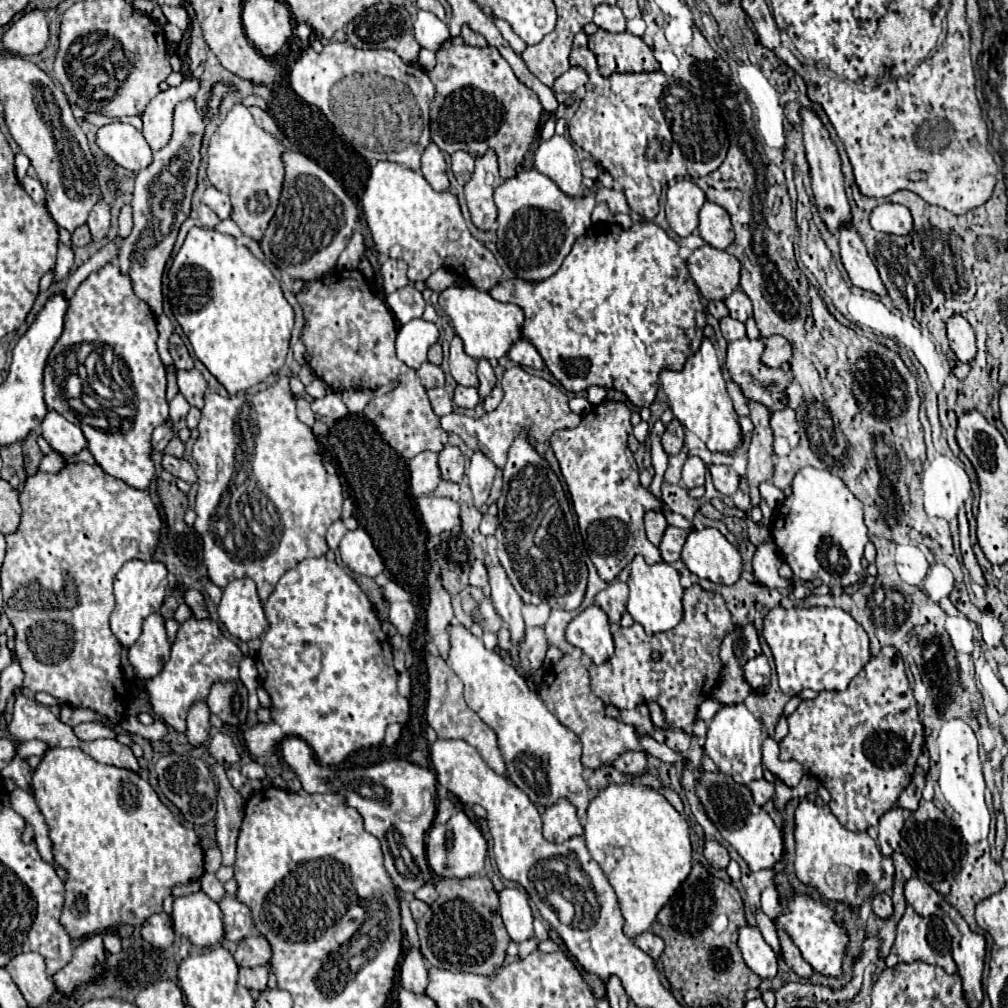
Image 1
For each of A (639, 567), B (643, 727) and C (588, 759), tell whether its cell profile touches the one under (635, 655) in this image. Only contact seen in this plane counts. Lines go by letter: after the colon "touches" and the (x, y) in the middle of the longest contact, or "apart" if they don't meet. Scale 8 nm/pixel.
A: touches (670, 628)
B: touches (633, 707)
C: touches (592, 688)

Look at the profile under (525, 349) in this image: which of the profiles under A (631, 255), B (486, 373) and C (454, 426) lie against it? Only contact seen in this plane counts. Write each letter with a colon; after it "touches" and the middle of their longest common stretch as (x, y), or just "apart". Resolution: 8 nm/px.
A: touches (537, 351)
B: apart
C: touches (523, 367)

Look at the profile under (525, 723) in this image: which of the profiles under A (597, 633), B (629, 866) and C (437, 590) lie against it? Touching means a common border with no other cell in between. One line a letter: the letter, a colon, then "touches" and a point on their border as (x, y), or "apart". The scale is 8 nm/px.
A: apart
B: touches (587, 809)
C: touches (450, 640)

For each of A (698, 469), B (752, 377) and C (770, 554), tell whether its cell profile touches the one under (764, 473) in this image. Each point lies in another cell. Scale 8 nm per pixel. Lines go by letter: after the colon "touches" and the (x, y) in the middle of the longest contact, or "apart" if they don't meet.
A: apart
B: touches (761, 403)
C: apart

